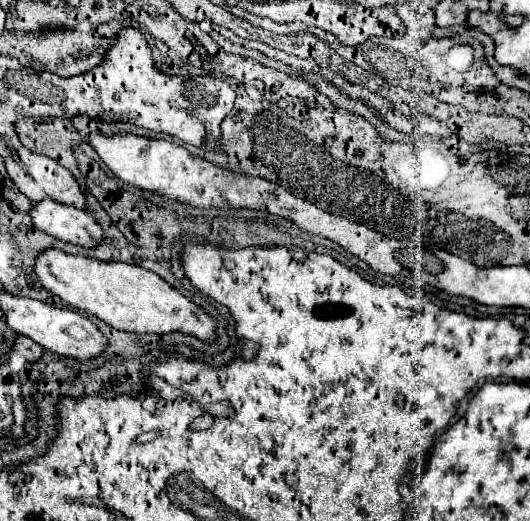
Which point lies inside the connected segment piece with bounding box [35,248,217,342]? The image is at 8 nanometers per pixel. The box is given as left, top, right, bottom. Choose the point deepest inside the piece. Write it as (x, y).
(129, 298)

